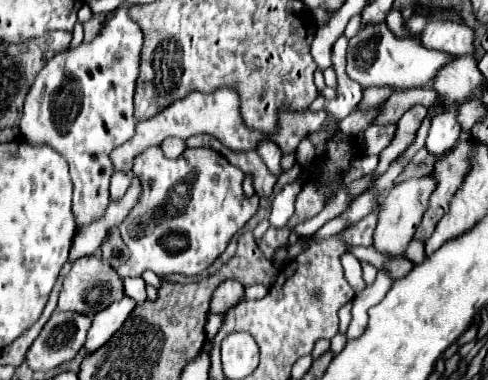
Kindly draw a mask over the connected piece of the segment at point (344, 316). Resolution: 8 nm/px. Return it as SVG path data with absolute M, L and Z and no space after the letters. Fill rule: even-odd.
M349 302L346 307L342 307L340 311L338 311L339 317L339 333L345 333L350 320L352 319L352 303Z

